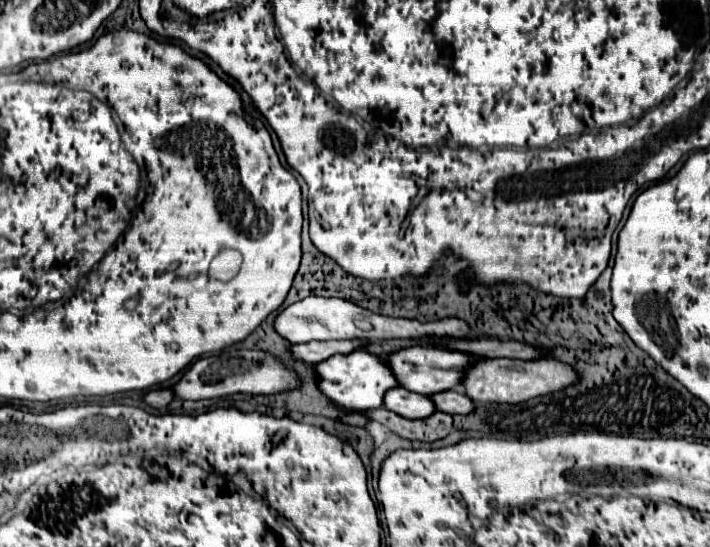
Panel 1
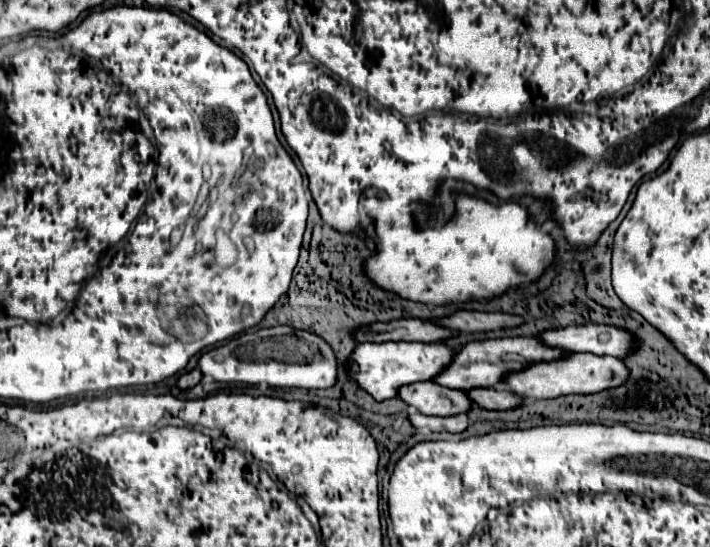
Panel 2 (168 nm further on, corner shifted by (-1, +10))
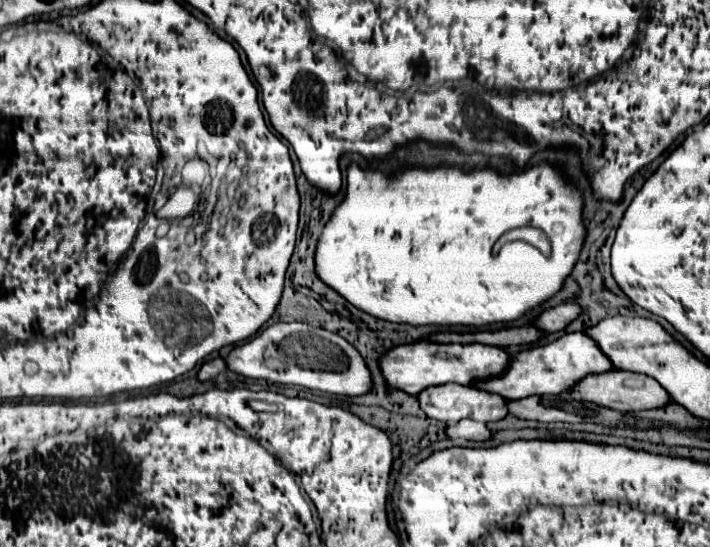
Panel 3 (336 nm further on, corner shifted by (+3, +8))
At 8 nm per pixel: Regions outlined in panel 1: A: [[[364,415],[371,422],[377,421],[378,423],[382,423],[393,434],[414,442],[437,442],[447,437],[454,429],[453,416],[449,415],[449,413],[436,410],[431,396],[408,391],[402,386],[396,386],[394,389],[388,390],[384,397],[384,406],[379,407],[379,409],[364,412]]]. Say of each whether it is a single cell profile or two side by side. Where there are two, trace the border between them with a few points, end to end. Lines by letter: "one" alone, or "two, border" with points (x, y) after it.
A: two, border (384, 405), (397, 414), (412, 419), (424, 418), (436, 411)

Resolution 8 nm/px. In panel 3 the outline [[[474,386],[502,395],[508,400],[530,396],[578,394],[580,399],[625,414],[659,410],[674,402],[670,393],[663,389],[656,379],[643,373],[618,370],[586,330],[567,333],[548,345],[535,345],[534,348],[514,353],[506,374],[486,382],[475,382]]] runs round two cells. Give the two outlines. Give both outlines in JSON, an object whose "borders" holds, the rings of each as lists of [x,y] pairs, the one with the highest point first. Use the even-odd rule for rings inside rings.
{"borders":[[[[582,330],[577,333],[564,334],[560,339],[548,345],[535,345],[534,348],[514,353],[506,374],[486,380],[486,382],[475,382],[474,386],[502,395],[508,400],[530,396],[572,394],[574,387],[578,386],[578,383],[586,379],[588,375],[608,374],[616,369],[614,363],[607,355],[604,355],[592,336],[589,336],[586,330]]],[[[616,369],[608,374],[588,375],[586,379],[578,383],[578,386],[574,387],[572,394],[578,394],[580,399],[590,401],[595,405],[600,405],[600,407],[607,407],[625,414],[659,410],[674,402],[670,393],[663,389],[656,379],[652,379],[643,373],[634,373],[623,369]]]]}

